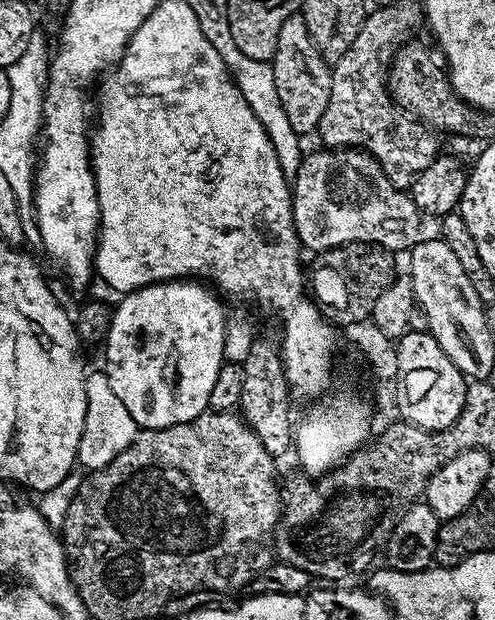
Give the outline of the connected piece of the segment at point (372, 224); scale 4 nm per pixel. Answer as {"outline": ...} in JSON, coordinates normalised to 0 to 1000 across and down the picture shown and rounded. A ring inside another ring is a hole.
{"outline":[[[642,240],[618,252],[588,302],[588,335],[606,394],[638,408],[699,398],[705,392],[778,394],[792,408],[828,406],[848,390],[851,344],[820,306],[800,302],[752,250],[731,240]]]}

